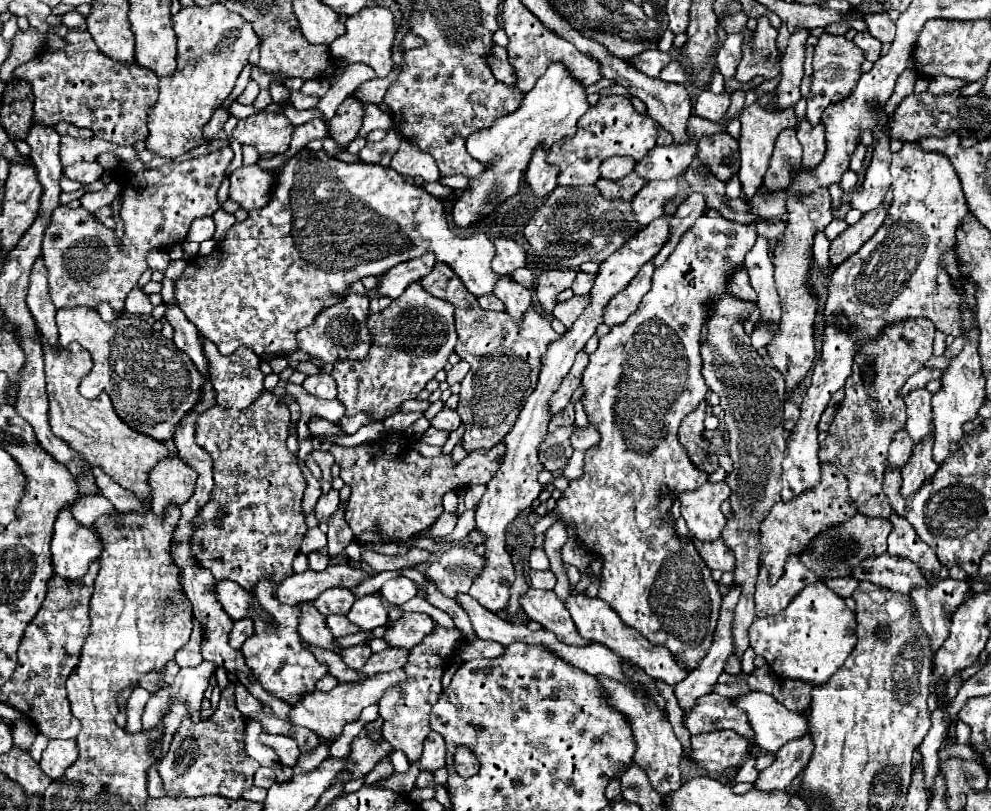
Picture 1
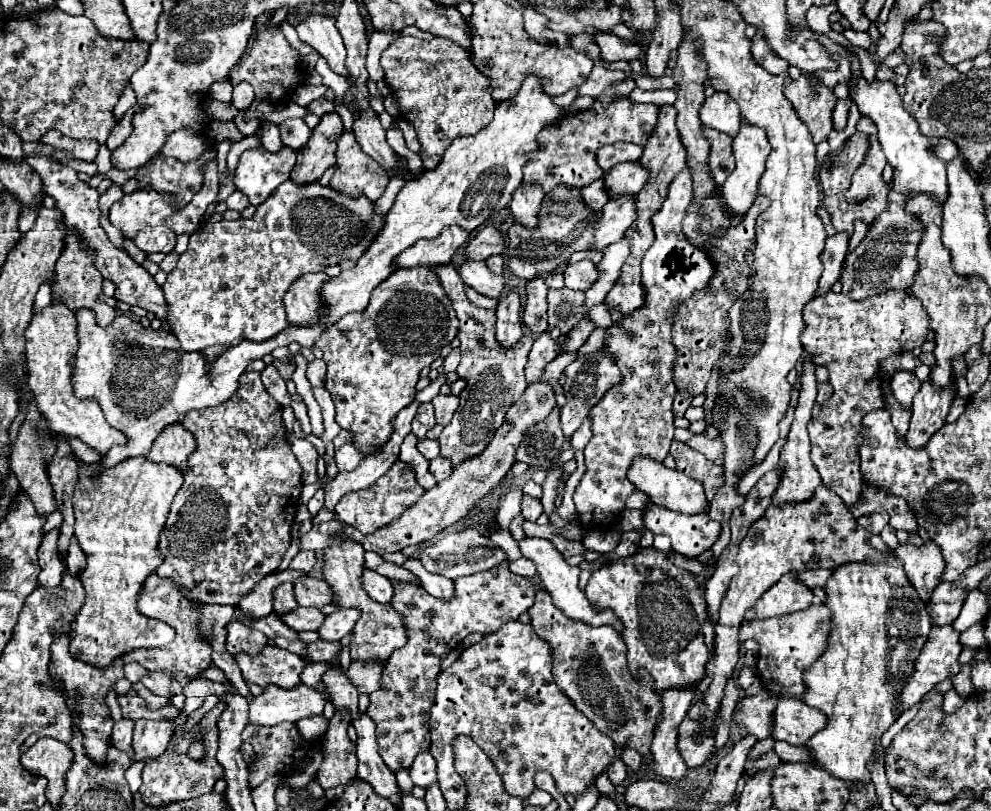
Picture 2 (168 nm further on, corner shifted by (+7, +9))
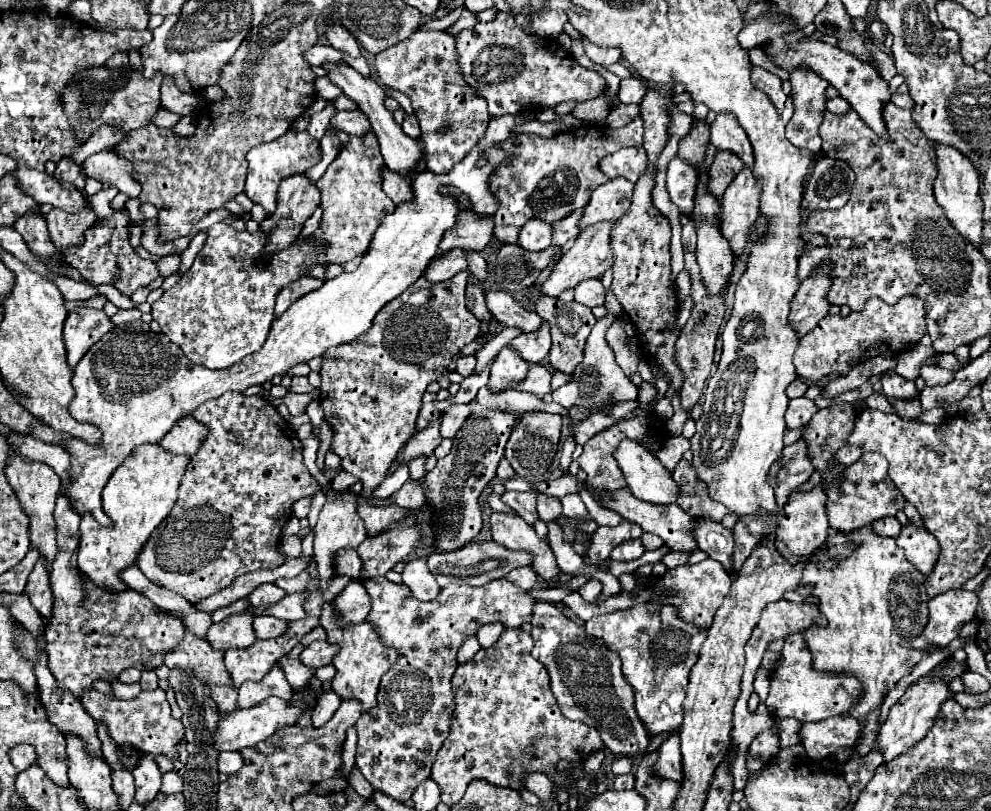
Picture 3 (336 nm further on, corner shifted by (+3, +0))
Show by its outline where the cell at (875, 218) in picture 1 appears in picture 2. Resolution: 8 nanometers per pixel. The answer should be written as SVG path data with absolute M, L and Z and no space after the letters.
M835 234L835 236L827 238L825 250L821 252L823 274L819 278L819 288L815 294L827 294L831 290L831 286L837 282L839 272L841 272L841 264L847 254L847 246L849 246L847 234Z

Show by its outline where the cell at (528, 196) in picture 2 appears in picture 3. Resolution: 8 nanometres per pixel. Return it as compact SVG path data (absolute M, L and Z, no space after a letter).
M529 219L519 231L517 243L527 251L543 251L551 245L551 225L541 219Z

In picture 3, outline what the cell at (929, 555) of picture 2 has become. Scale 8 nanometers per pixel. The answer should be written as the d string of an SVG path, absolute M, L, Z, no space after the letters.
M903 527L897 537L897 545L905 551L909 563L923 575L929 575L935 569L935 561L939 559L939 543L925 527Z

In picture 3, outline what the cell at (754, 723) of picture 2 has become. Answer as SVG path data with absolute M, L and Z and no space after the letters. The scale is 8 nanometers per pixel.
M775 719L775 731L779 731L779 743L781 743L781 749L783 747L791 747L791 745L797 745L799 743L799 721L797 719Z

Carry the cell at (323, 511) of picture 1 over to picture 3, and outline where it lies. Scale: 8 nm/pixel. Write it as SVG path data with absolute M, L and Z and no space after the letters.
M311 401L307 405L307 415L309 415L311 423L313 423L313 437L321 443L321 439L319 439L319 427L323 423L323 409L321 409L321 405L317 401Z

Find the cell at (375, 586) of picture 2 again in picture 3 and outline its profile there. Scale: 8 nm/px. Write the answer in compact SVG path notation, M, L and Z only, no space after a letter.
M353 579L343 591L341 595L335 599L335 607L341 615L341 627L351 625L351 623L359 623L365 621L369 611L371 611L371 599L367 599L367 591L363 587L361 581Z

